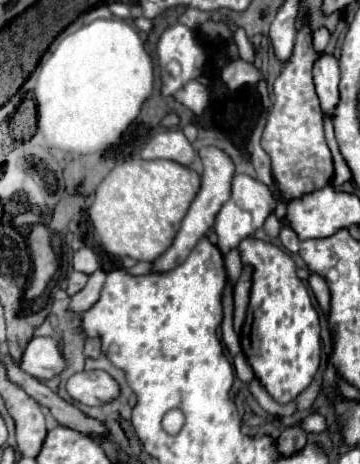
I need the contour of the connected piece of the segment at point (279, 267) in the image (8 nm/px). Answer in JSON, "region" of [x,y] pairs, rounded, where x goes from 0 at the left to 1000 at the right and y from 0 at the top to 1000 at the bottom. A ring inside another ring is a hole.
{"region":[[[714,513],[669,517],[658,539],[675,573],[703,578],[686,668],[697,681],[697,750],[686,754],[686,780],[747,853],[775,871],[797,871],[864,828],[886,793],[886,681],[853,621],[825,599],[825,569],[803,547],[764,526]],[[786,707],[797,707],[797,716],[786,716]]]}

